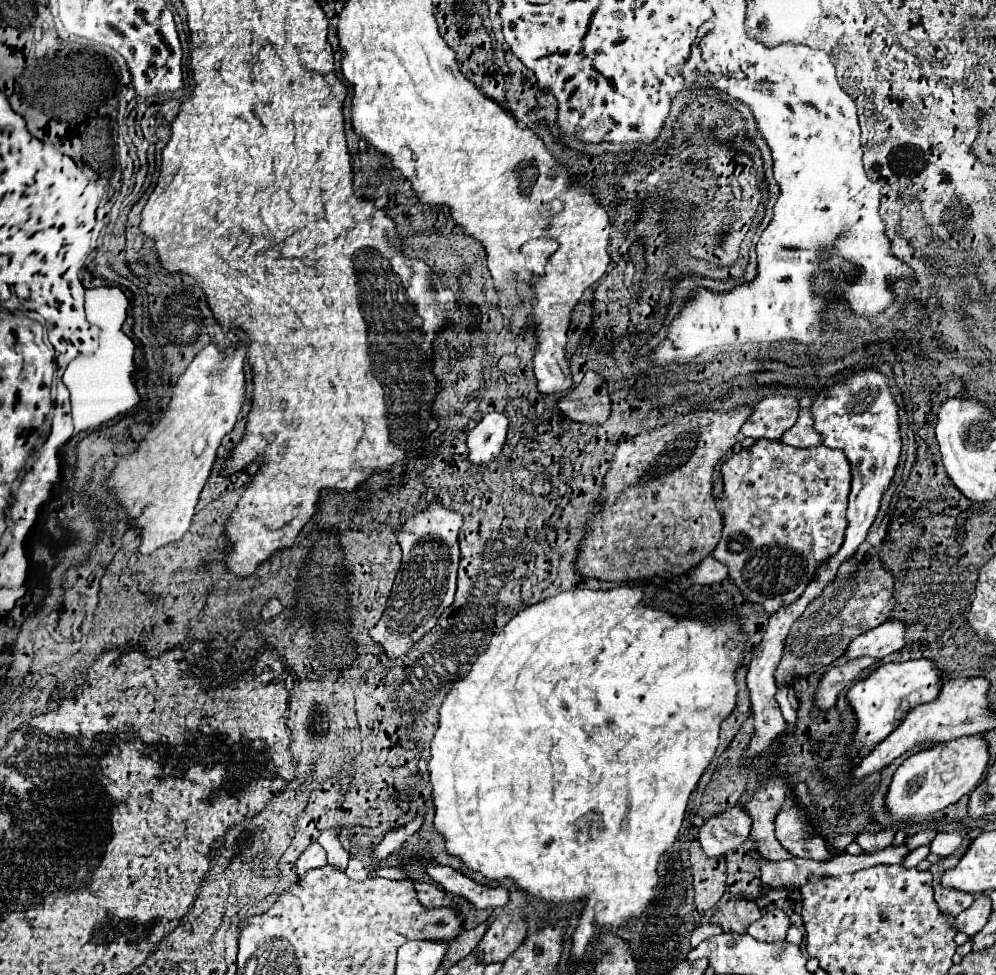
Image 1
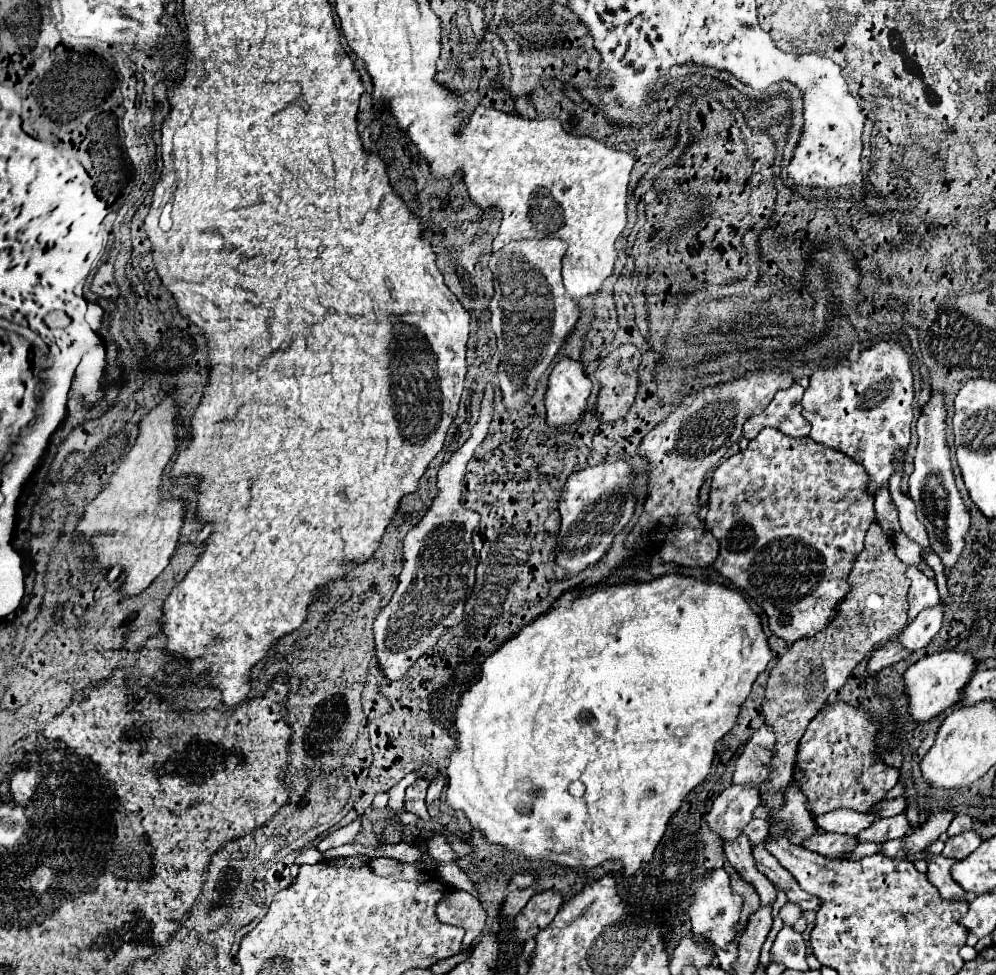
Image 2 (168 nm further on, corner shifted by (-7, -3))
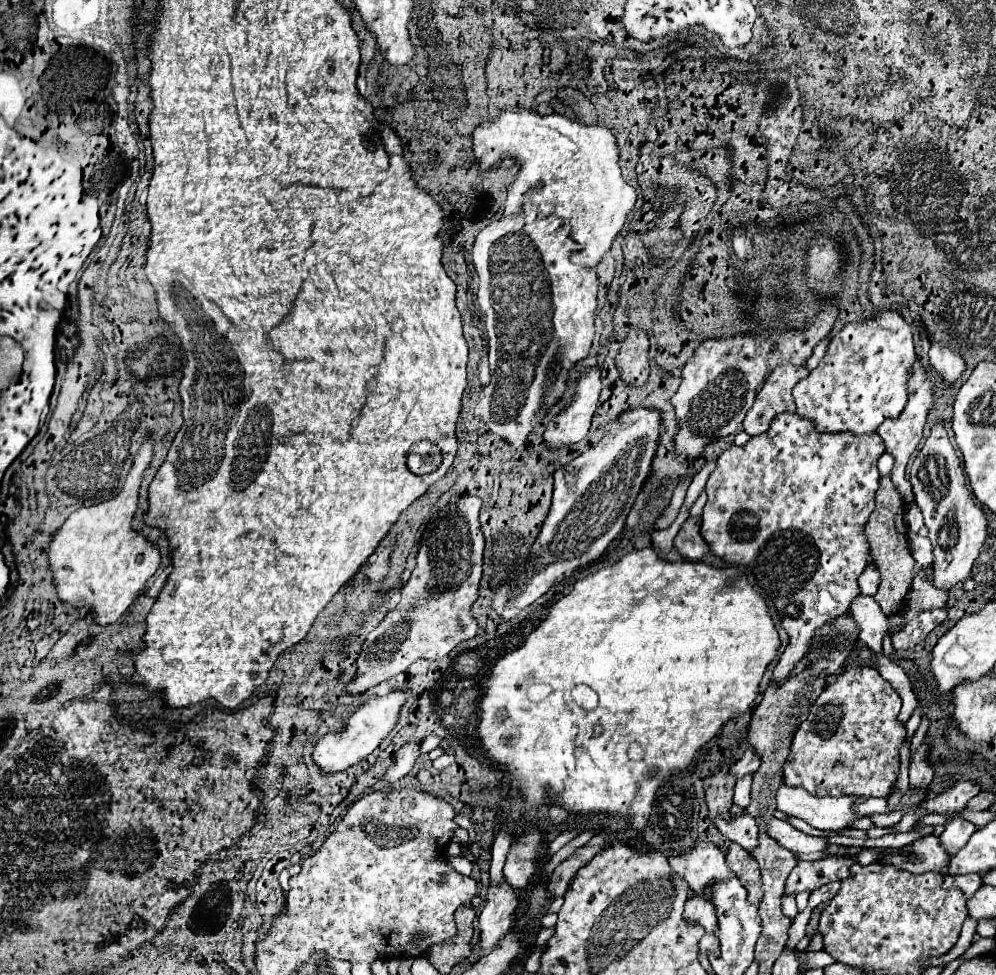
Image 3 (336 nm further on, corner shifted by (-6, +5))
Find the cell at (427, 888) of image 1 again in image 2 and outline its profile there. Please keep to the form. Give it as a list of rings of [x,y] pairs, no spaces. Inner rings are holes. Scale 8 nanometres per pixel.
[[[452,889],[452,895],[438,905],[436,915],[442,923],[456,925],[466,931],[462,951],[470,949],[472,941],[482,933],[486,923],[486,911],[482,909],[480,901],[458,889]]]

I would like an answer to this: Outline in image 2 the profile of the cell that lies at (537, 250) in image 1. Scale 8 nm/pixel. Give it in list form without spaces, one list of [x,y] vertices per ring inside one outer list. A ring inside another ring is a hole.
[[[520,239],[510,241],[504,249],[494,251],[488,257],[488,267],[494,275],[494,295],[488,303],[488,311],[500,353],[496,383],[502,391],[506,411],[520,411],[528,403],[528,399],[536,393],[538,379],[544,375],[544,371],[548,369],[560,347],[566,343],[568,335],[574,331],[580,319],[580,307],[564,293],[560,275],[560,263],[566,253],[566,245],[568,243],[560,239]]]

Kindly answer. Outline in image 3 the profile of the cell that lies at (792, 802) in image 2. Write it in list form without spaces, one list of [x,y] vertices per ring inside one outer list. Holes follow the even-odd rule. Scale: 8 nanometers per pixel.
[[[745,775],[734,786],[733,802],[743,809],[747,808],[751,801],[751,785],[752,775]]]

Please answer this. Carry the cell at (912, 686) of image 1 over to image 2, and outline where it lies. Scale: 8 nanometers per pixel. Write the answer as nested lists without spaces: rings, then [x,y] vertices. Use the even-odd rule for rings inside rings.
[[[942,651],[926,655],[918,663],[914,663],[904,673],[906,693],[910,697],[910,715],[914,717],[914,721],[928,721],[938,713],[946,711],[948,707],[954,707],[958,701],[962,701],[964,685],[968,685],[968,681],[972,679],[974,669],[976,669],[976,657],[964,651]]]

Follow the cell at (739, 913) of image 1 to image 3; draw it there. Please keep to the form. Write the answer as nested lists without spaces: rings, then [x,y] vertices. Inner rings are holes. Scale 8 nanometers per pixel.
[[[731,843],[727,851],[727,865],[735,873],[735,877],[745,885],[749,891],[749,901],[753,905],[759,905],[763,891],[761,891],[761,877],[759,877],[759,867],[755,865],[755,859],[751,853],[747,853],[743,847]]]

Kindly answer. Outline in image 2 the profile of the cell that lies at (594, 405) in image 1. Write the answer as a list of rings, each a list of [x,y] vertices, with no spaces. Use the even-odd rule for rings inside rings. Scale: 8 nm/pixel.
[[[620,345],[614,349],[596,369],[600,375],[600,395],[596,403],[596,413],[604,421],[616,421],[628,413],[638,393],[638,365],[640,351],[634,345]]]

